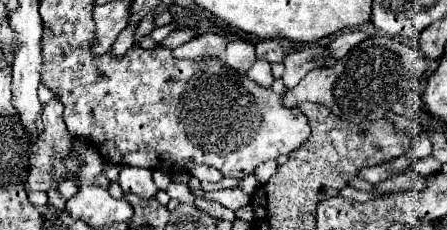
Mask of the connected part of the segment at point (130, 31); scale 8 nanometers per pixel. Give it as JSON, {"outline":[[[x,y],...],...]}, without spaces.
{"outline":[[[133,23],[133,25],[129,25],[123,33],[119,33],[119,37],[117,37],[117,41],[113,43],[113,53],[117,53],[119,57],[123,57],[125,55],[125,51],[133,45],[133,35],[135,35],[135,29],[137,29],[137,23]]]}

